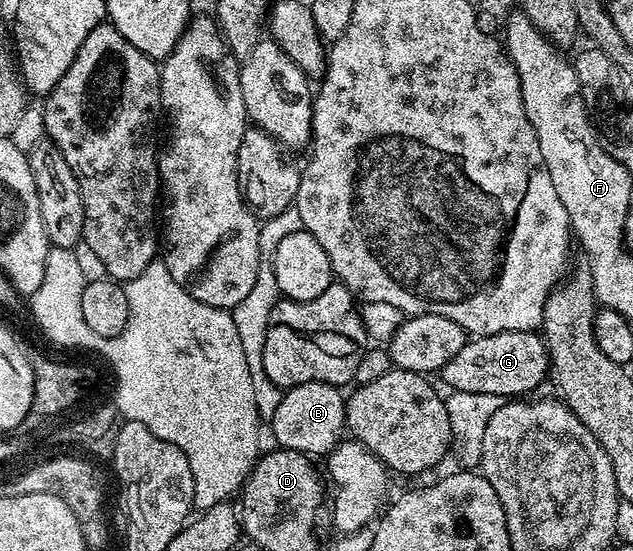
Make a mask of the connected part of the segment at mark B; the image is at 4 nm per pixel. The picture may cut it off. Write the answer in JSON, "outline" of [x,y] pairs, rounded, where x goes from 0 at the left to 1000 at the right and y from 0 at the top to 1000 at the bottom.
{"outline":[[[510,693],[468,697],[450,717],[434,746],[425,777],[441,809],[482,820],[493,829],[513,829],[534,811],[547,784],[547,722],[537,704]]]}

